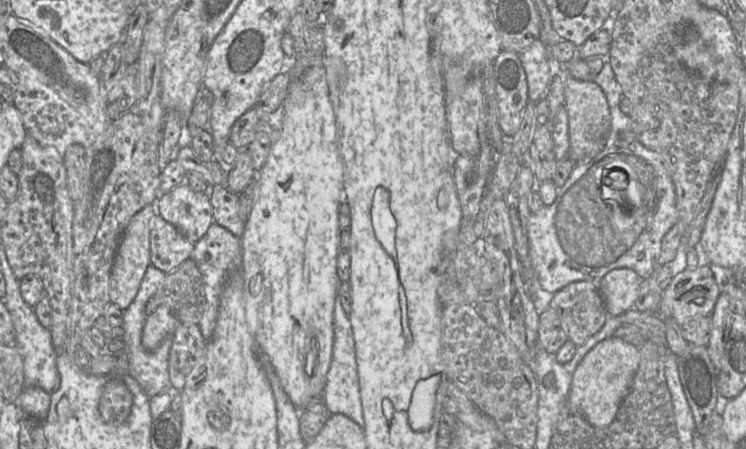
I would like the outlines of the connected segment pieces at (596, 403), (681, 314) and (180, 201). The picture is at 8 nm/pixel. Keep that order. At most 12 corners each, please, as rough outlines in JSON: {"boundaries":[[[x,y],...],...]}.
{"boundaries":[[[612,336],[576,367],[567,402],[597,428],[630,391],[639,349]],[[709,265],[674,275],[656,314],[681,326],[711,315],[719,285]],[[186,182],[156,210],[194,244],[214,222],[209,193]]]}

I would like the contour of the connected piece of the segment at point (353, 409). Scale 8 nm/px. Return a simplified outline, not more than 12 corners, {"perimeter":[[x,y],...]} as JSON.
{"perimeter":[[338,295],[322,401],[364,429],[355,341]]}

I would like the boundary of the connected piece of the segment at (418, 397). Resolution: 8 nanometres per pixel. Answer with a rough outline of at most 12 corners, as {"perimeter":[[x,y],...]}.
{"perimeter":[[439,376],[419,380],[408,421],[414,431],[433,422]]}

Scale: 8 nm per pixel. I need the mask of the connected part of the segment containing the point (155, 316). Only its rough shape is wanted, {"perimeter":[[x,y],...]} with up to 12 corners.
{"perimeter":[[168,306],[146,318],[143,348],[155,350],[180,321]]}

